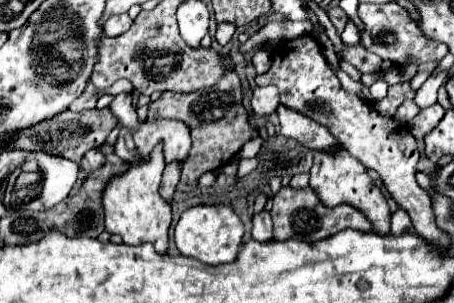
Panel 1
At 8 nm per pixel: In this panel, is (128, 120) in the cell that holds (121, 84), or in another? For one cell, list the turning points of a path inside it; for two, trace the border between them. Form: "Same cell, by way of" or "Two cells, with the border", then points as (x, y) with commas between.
Two cells, with the border (115, 96), (118, 96), (119, 94), (123, 93), (131, 94)

